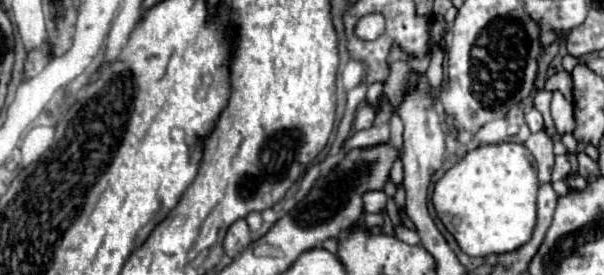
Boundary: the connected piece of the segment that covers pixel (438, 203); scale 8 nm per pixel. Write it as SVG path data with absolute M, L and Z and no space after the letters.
M504 142L490 144L470 150L460 162L456 162L446 174L436 182L432 204L436 216L446 226L446 230L456 238L462 252L468 256L486 256L486 254L502 254L512 252L530 240L534 224L536 224L536 194L538 194L538 178L534 168L534 158L522 144Z

